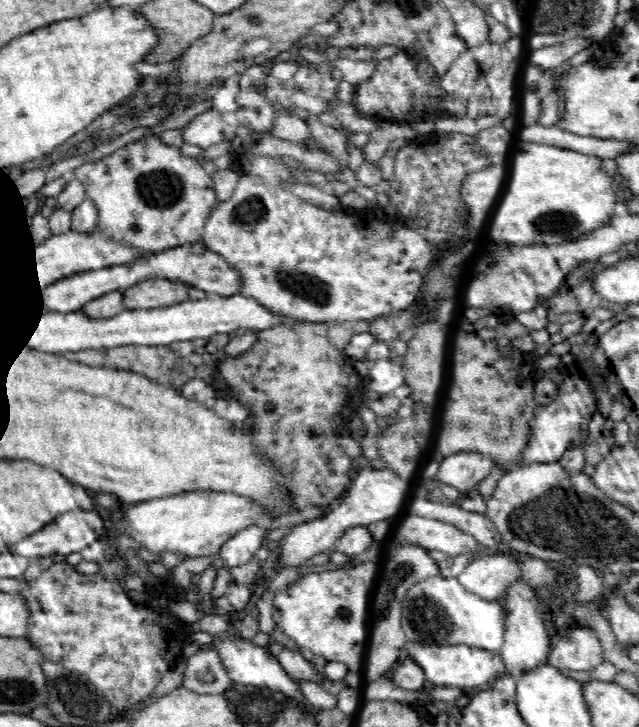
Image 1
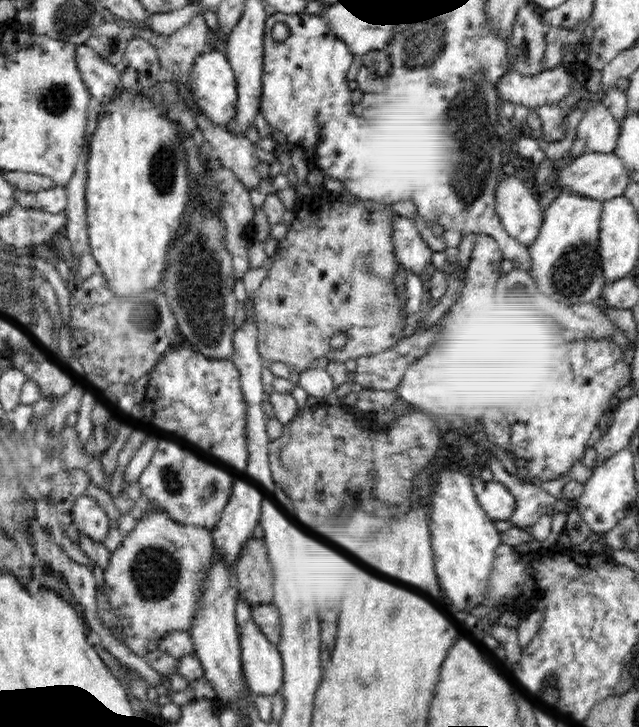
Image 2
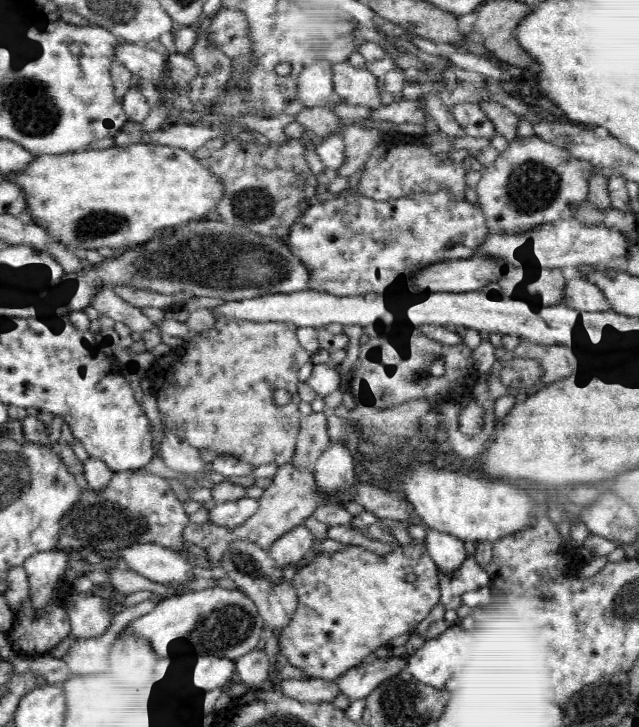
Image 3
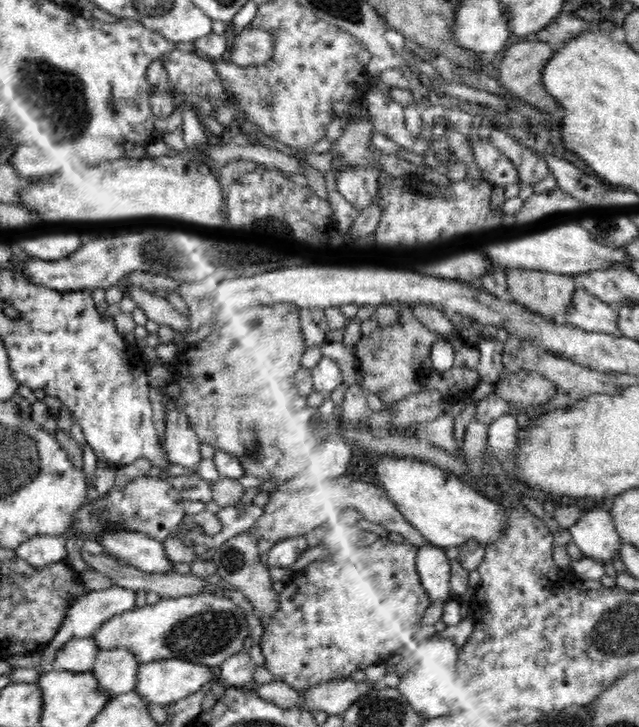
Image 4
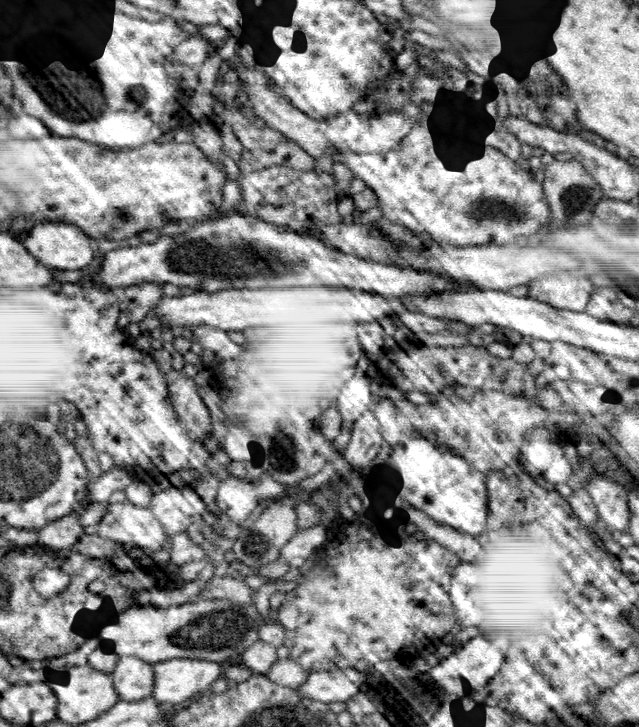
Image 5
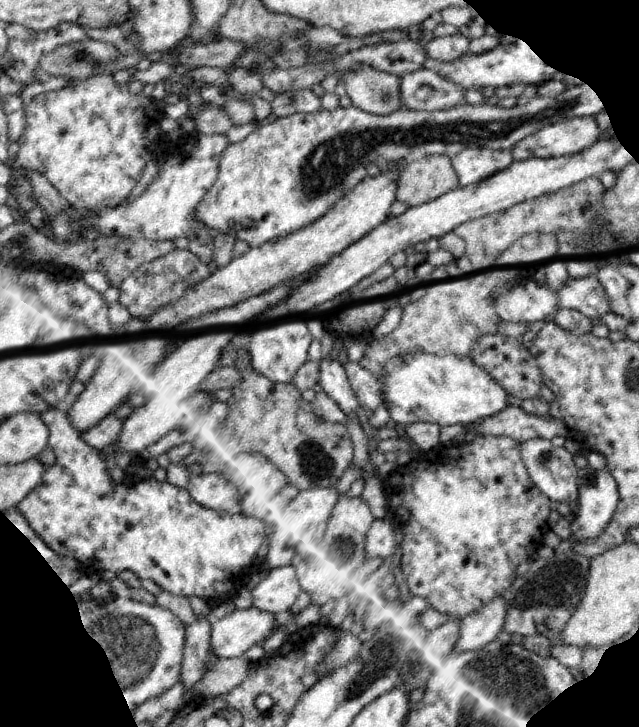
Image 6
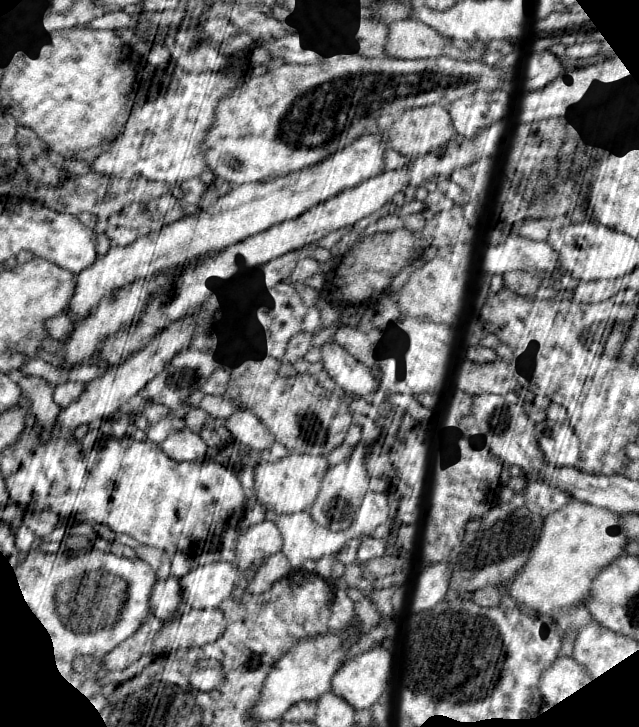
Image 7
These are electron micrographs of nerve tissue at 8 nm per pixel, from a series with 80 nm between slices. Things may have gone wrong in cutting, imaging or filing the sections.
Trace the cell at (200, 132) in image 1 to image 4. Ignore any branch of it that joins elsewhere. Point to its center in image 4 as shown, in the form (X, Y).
(496, 168)

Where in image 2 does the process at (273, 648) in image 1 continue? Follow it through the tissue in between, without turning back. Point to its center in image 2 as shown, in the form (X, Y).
(629, 414)

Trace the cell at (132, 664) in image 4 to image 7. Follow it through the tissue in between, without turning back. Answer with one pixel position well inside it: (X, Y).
(334, 717)

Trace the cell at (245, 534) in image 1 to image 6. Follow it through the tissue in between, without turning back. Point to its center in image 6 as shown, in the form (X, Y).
(553, 471)

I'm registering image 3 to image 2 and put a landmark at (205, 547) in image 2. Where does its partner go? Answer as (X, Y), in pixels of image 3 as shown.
(511, 237)

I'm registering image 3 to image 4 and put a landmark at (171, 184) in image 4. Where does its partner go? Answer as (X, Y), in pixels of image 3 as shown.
(146, 171)

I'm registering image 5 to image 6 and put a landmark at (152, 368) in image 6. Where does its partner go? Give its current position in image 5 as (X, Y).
(216, 286)

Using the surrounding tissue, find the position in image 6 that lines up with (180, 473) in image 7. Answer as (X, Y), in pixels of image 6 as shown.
(203, 522)

